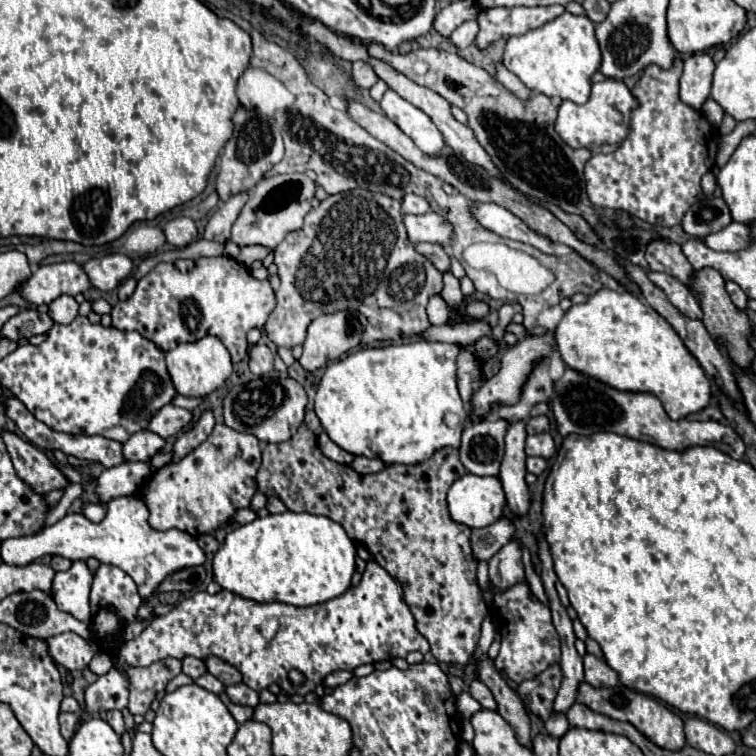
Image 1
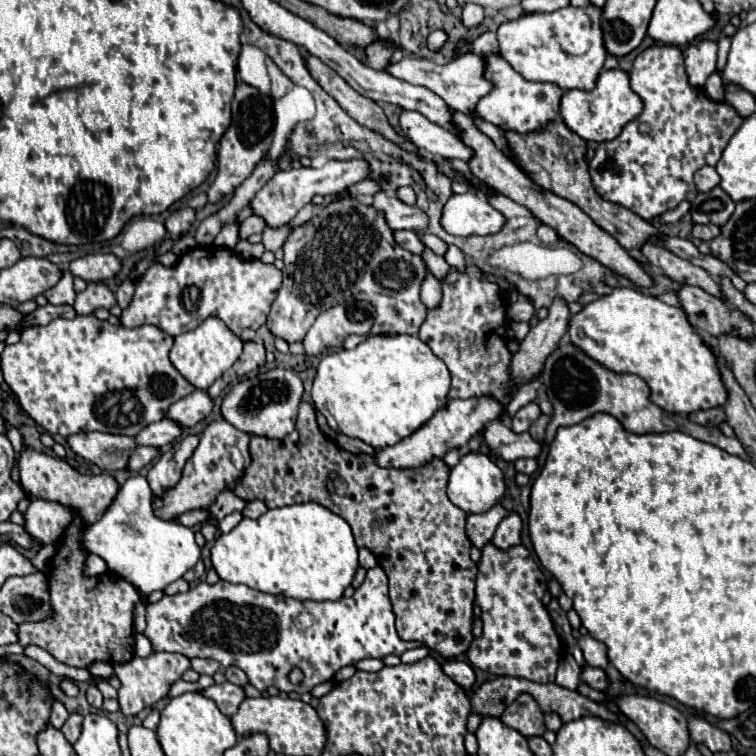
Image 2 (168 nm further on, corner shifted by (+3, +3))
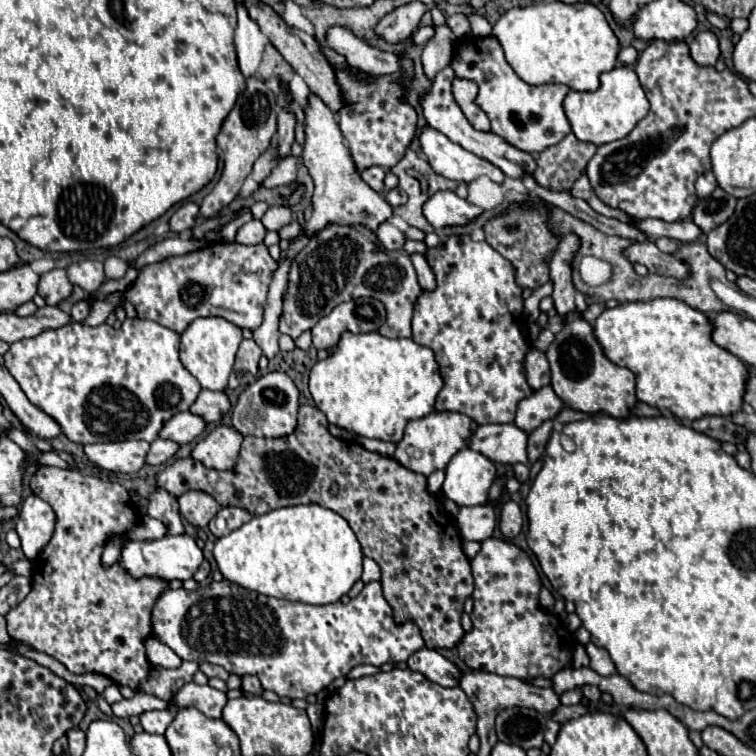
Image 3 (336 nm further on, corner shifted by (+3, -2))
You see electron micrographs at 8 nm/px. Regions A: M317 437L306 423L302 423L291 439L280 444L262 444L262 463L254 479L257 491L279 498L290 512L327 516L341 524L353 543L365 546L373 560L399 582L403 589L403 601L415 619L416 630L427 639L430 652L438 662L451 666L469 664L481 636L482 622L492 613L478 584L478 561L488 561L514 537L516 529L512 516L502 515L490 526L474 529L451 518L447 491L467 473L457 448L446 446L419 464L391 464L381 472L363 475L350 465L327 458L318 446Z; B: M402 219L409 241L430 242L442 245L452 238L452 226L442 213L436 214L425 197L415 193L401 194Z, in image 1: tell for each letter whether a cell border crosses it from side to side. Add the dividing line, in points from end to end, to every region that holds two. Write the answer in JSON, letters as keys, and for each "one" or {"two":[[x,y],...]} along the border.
{"A":{"two":[[472,529],[469,543],[472,554],[477,561]]},"B":{"two":[[430,211],[419,214],[402,213]]}}

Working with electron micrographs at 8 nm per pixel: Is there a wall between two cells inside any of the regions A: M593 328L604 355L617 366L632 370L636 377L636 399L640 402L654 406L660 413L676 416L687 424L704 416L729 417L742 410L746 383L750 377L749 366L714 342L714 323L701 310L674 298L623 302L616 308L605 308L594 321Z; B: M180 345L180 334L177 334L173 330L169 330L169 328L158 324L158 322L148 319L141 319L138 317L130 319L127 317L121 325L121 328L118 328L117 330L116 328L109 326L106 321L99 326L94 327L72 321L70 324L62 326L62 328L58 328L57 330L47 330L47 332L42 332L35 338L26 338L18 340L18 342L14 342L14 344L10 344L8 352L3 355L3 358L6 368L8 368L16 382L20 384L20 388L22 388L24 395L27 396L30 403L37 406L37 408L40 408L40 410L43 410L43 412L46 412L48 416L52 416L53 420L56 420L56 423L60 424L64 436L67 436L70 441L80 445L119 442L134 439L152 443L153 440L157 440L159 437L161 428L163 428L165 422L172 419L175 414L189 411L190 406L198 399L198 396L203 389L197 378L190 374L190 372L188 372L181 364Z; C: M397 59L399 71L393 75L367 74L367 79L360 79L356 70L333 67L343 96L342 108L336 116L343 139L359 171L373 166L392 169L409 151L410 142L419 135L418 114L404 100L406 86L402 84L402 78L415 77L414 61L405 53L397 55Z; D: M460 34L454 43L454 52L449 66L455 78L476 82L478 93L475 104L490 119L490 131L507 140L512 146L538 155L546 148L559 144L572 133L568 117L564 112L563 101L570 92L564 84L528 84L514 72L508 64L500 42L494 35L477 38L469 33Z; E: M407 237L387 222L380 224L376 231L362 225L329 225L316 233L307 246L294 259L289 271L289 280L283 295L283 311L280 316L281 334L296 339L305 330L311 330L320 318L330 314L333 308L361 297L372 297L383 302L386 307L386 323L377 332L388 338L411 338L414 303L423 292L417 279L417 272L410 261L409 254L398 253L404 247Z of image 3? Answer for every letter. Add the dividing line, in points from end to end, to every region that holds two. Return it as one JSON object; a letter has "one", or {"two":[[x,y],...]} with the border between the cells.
{"A":"one","B":"one","C":"one","D":"one","E":{"two":[[374,231],[376,240],[382,248],[387,251],[397,252]]}}

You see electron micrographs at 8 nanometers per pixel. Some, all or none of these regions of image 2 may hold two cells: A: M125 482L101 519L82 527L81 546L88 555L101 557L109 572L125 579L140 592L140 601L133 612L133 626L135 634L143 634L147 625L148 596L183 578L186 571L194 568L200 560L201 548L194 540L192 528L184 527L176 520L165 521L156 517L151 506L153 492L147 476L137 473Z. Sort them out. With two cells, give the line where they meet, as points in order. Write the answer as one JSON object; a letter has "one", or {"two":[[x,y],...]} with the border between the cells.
{"A":"one"}

